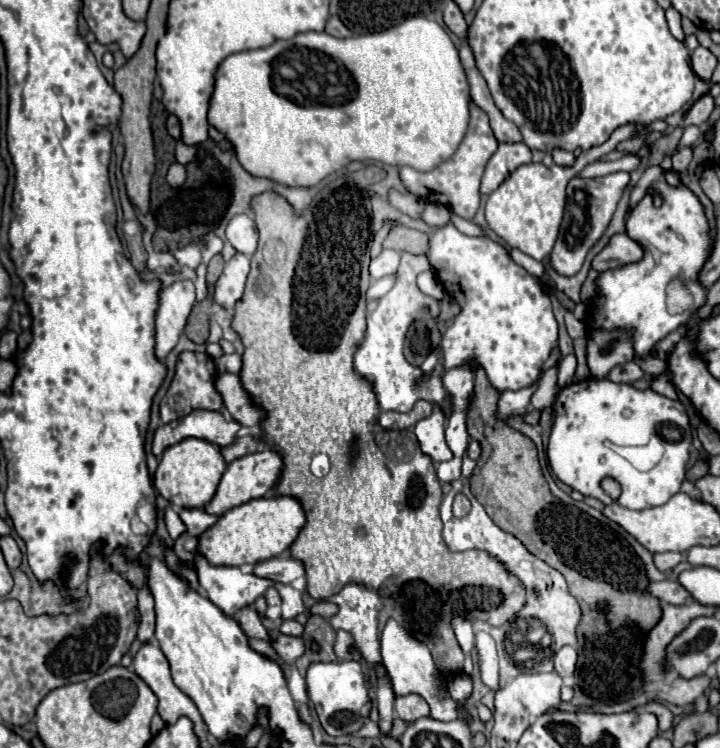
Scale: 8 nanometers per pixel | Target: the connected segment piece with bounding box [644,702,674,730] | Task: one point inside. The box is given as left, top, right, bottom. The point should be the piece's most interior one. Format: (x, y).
(665, 717)

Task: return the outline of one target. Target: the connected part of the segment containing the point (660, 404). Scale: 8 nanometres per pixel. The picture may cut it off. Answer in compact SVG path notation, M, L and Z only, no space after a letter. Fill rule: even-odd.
M588 378L562 388L556 396L548 460L552 472L566 486L582 492L584 496L610 504L612 498L602 490L602 480L614 478L622 488L618 504L630 510L644 510L668 502L680 490L690 456L690 444L692 430L688 424L688 414L678 400L670 400L652 388L638 390L630 384L620 384L606 378ZM652 434L666 442L666 446L658 466L648 472L636 470L612 448L606 448L606 442L616 446L644 446Z

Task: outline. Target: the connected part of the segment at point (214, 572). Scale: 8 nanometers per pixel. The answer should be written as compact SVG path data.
M196 556L196 574L208 600L228 614L236 614L272 586L270 580L246 574L240 568L210 566L202 556Z

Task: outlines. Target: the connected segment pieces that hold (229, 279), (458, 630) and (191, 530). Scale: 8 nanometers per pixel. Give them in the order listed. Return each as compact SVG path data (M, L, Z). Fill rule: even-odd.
M236 254L220 274L214 290L214 300L226 308L232 310L234 304L242 298L246 276L250 272L250 258L244 254Z
M454 618L452 626L454 626L458 646L462 648L464 654L470 654L470 650L474 648L474 630L472 630L470 622L466 622L464 618Z
M182 508L182 510L178 510L178 514L180 514L180 518L186 526L186 532L190 536L200 536L206 528L210 528L216 522L216 516L210 516L200 508L192 508L192 510Z

